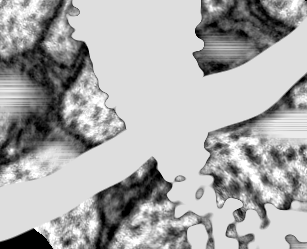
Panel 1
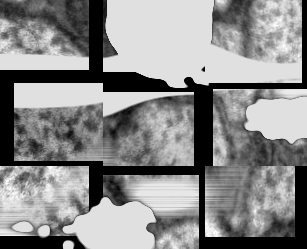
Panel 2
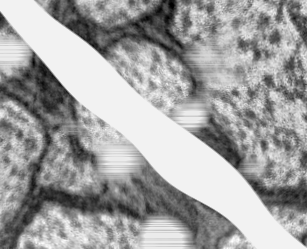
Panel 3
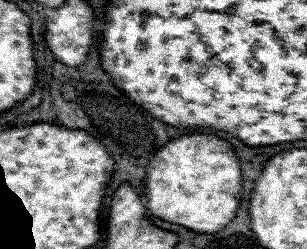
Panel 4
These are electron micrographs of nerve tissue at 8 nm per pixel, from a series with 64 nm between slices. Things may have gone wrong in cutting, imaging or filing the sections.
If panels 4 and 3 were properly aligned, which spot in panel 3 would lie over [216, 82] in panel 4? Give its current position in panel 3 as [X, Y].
[245, 70]

